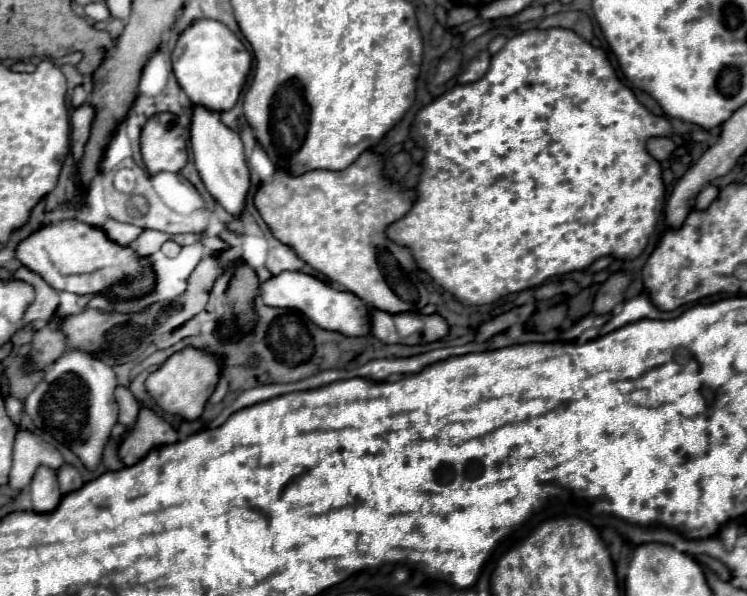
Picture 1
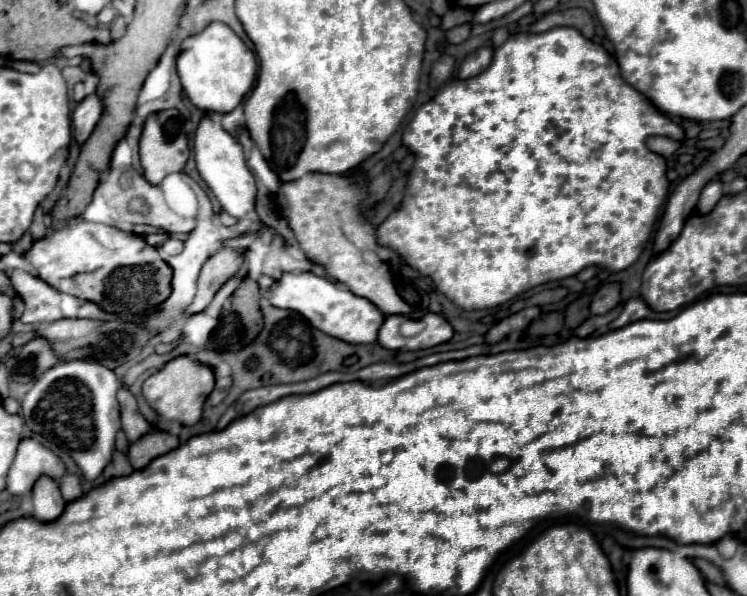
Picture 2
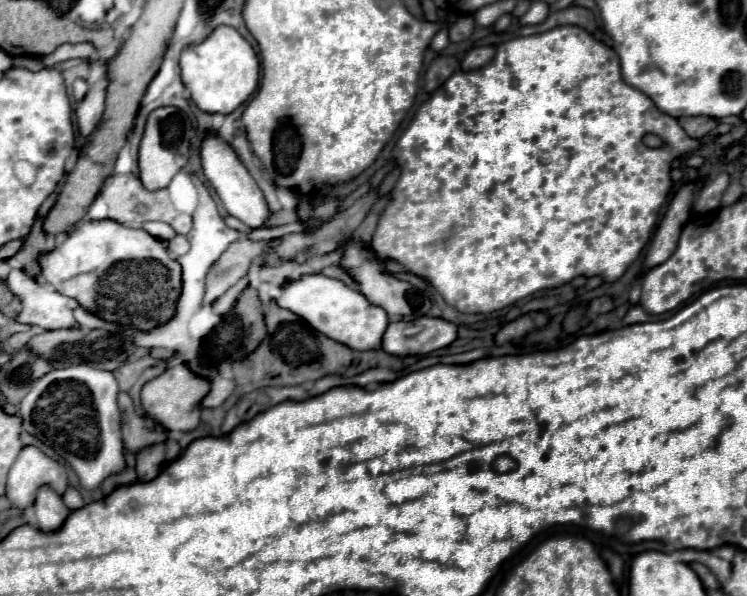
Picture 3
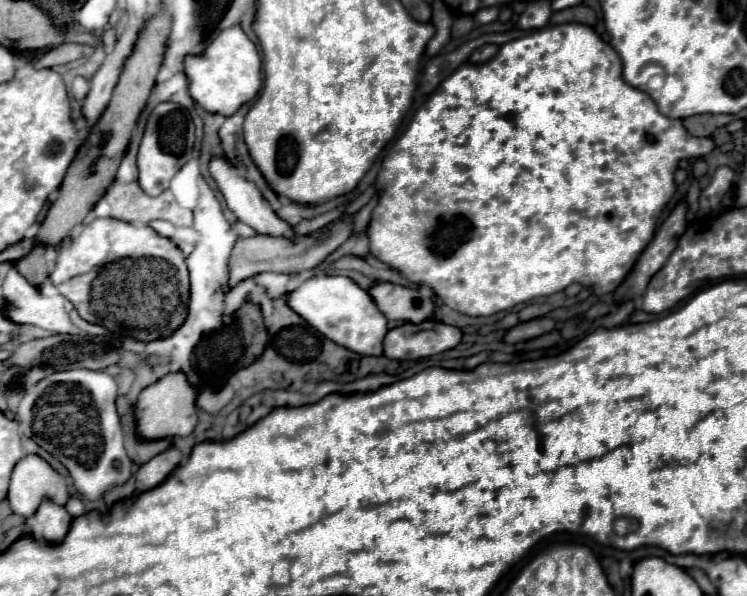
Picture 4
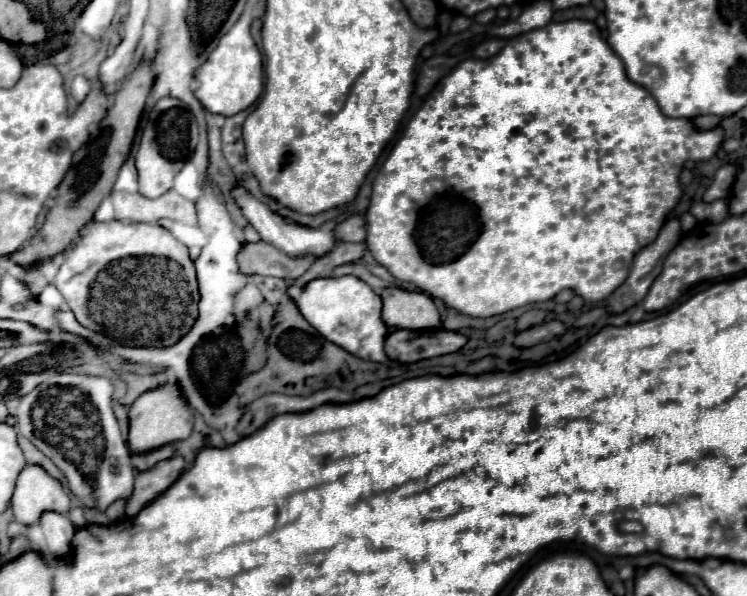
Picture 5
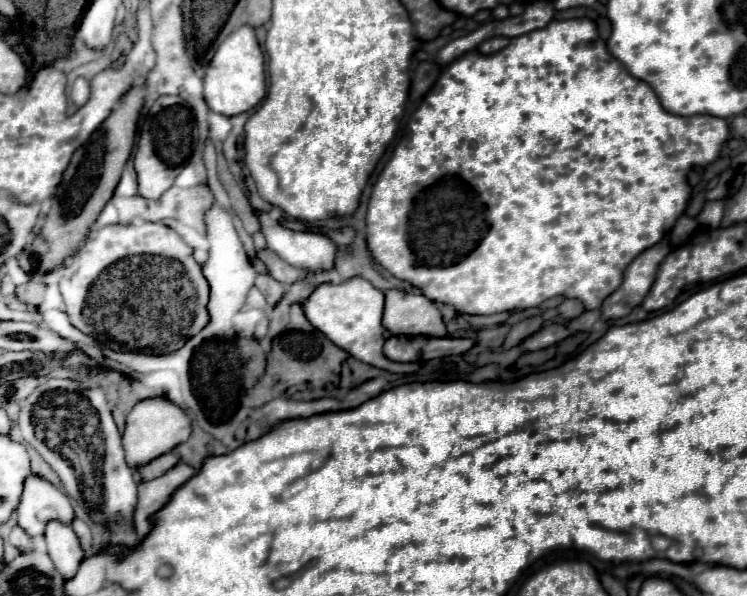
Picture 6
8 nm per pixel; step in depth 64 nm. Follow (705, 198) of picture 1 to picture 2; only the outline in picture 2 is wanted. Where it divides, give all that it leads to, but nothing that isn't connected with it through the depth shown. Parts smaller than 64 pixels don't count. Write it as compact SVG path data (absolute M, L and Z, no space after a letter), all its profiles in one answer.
M720 180L708 182L708 184L702 188L700 200L698 200L698 204L696 204L696 212L698 212L698 214L708 214L708 212L718 204L718 200L720 200L722 196L724 196L722 182L720 182Z

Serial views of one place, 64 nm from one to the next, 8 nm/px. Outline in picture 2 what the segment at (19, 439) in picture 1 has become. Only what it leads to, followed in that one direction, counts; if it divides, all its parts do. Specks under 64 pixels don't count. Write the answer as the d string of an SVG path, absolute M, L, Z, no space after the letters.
M22 440L16 452L16 458L8 470L6 490L12 496L26 496L40 476L48 476L56 482L66 474L60 458L46 450L36 440Z

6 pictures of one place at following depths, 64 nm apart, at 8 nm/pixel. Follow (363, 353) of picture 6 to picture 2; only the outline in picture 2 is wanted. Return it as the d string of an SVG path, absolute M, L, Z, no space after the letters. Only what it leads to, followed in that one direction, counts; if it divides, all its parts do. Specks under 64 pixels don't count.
M312 272L304 274L284 274L272 294L268 296L272 306L294 310L300 316L304 316L314 328L322 330L324 334L344 340L348 344L372 344L378 338L378 332L384 324L384 314L378 306L374 306L370 300L356 296L350 290L344 290L344 286L334 284L328 278L316 276Z

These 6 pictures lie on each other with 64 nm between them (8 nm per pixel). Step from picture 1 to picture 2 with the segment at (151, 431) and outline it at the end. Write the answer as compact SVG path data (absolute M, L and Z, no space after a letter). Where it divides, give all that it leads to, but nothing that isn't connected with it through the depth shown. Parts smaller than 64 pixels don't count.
M154 432L144 436L140 442L130 446L130 464L134 470L146 468L154 458L164 456L180 446L176 436L170 436L168 432Z

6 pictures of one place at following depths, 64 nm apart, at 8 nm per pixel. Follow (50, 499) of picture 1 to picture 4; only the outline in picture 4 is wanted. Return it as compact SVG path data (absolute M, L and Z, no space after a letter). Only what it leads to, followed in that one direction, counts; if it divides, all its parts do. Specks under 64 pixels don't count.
M42 502L42 506L36 512L36 520L44 528L44 538L48 544L60 544L72 524L72 516L66 512L66 508L56 506L54 502Z

